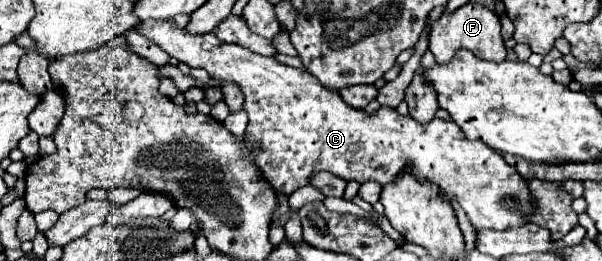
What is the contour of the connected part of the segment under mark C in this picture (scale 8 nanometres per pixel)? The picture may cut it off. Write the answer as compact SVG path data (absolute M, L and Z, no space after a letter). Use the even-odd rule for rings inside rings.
M153 20L153 22L139 22L135 26L139 34L155 42L161 50L165 50L171 58L177 58L179 62L185 62L191 68L205 68L211 78L217 78L221 82L235 82L241 86L245 94L243 108L249 114L249 126L247 126L247 140L251 144L261 144L261 150L255 152L257 164L261 172L265 174L267 182L287 196L291 196L297 188L303 188L309 184L311 176L317 172L331 172L343 180L357 180L357 182L369 182L375 180L379 184L393 182L397 174L405 166L413 166L415 178L431 180L435 182L447 200L455 198L459 206L465 210L467 218L471 220L473 228L493 228L493 230L505 230L509 226L525 224L531 214L531 194L523 182L523 178L509 166L501 154L485 146L483 142L471 142L461 134L461 128L453 120L439 120L421 126L419 122L413 122L409 116L399 116L393 108L379 108L377 114L367 116L363 110L349 110L345 102L341 102L341 96L317 82L315 76L311 76L305 70L291 68L285 64L279 64L275 58L261 58L259 54L253 54L237 44L221 42L213 32L209 34L189 34L185 28L179 28L175 20ZM505 196L515 198L519 202L517 210L507 210L503 206Z

